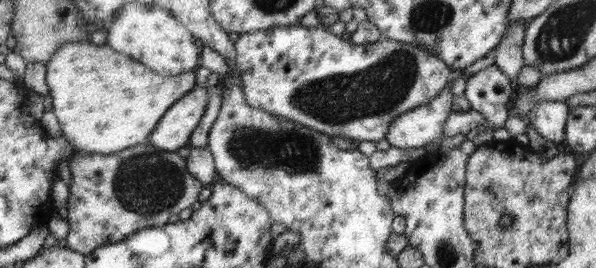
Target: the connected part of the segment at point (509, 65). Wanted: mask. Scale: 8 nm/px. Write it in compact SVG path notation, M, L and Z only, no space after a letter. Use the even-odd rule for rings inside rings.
M516 20L514 24L506 30L502 36L501 42L494 48L493 58L494 64L497 65L505 75L509 76L513 88L520 90L517 83L517 76L524 66L524 58L522 56L522 46L524 41L525 25L522 20Z

